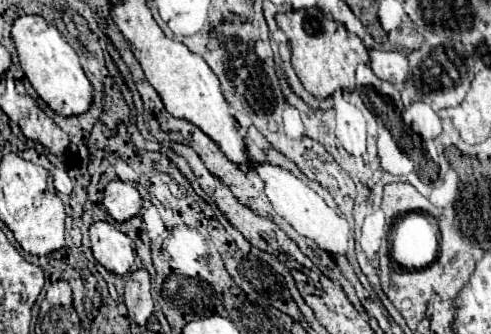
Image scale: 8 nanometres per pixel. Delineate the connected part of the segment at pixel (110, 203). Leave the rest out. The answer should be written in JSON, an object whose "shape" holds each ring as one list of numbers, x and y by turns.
{"shape":[[111,181,105,189,105,199,103,205,107,209,107,213,117,221,123,223,131,217,135,217,141,209,141,195,139,191,125,181]]}

